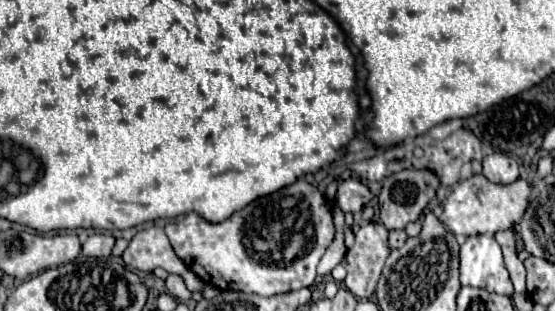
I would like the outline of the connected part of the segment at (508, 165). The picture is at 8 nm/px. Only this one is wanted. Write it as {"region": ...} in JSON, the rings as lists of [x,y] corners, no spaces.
{"region":[[[492,153],[484,157],[484,177],[492,183],[502,183],[508,185],[520,177],[520,165],[514,157],[504,155],[504,153]]]}

